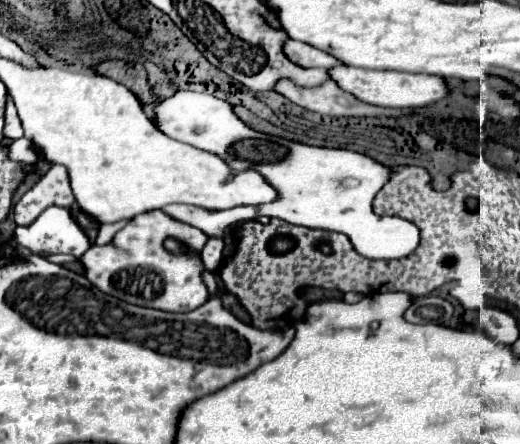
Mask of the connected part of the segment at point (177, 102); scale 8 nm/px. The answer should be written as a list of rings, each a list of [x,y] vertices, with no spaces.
[[[178,91],[170,99],[166,99],[160,107],[156,107],[156,125],[162,129],[162,133],[168,133],[168,137],[184,141],[188,145],[196,145],[198,149],[208,149],[210,153],[220,153],[226,161],[232,161],[232,169],[244,169],[244,165],[252,165],[250,161],[238,159],[236,155],[230,155],[228,147],[232,147],[236,141],[242,139],[258,139],[260,133],[256,133],[252,127],[248,127],[236,113],[234,107],[208,93],[196,93],[196,91]]]

